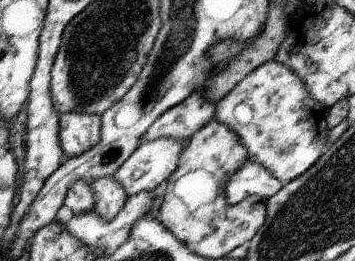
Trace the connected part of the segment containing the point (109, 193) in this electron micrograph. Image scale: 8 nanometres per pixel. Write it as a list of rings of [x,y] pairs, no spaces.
[[[115,175],[105,176],[105,178],[97,180],[92,186],[95,190],[95,198],[97,198],[96,211],[99,216],[103,216],[107,220],[119,218],[131,197],[127,189],[117,182]]]

